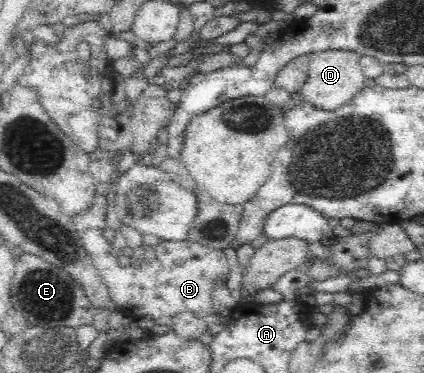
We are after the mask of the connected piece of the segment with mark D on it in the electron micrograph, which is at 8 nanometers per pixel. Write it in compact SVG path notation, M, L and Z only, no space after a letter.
M333 49L311 54L309 72L305 85L299 89L305 102L311 102L321 109L333 111L345 105L359 90L362 89L366 77L361 70L359 53Z

